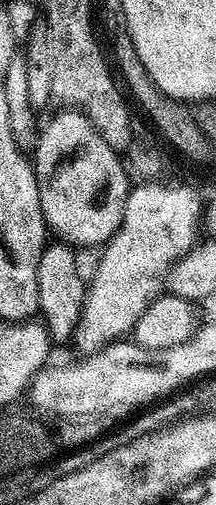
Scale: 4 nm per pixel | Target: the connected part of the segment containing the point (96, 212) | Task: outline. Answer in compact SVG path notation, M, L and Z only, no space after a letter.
M63 108L56 118L40 129L34 143L35 178L39 181L41 212L47 221L48 231L56 239L72 247L102 247L123 219L129 179L123 167L122 157L97 131L95 125L74 108Z

